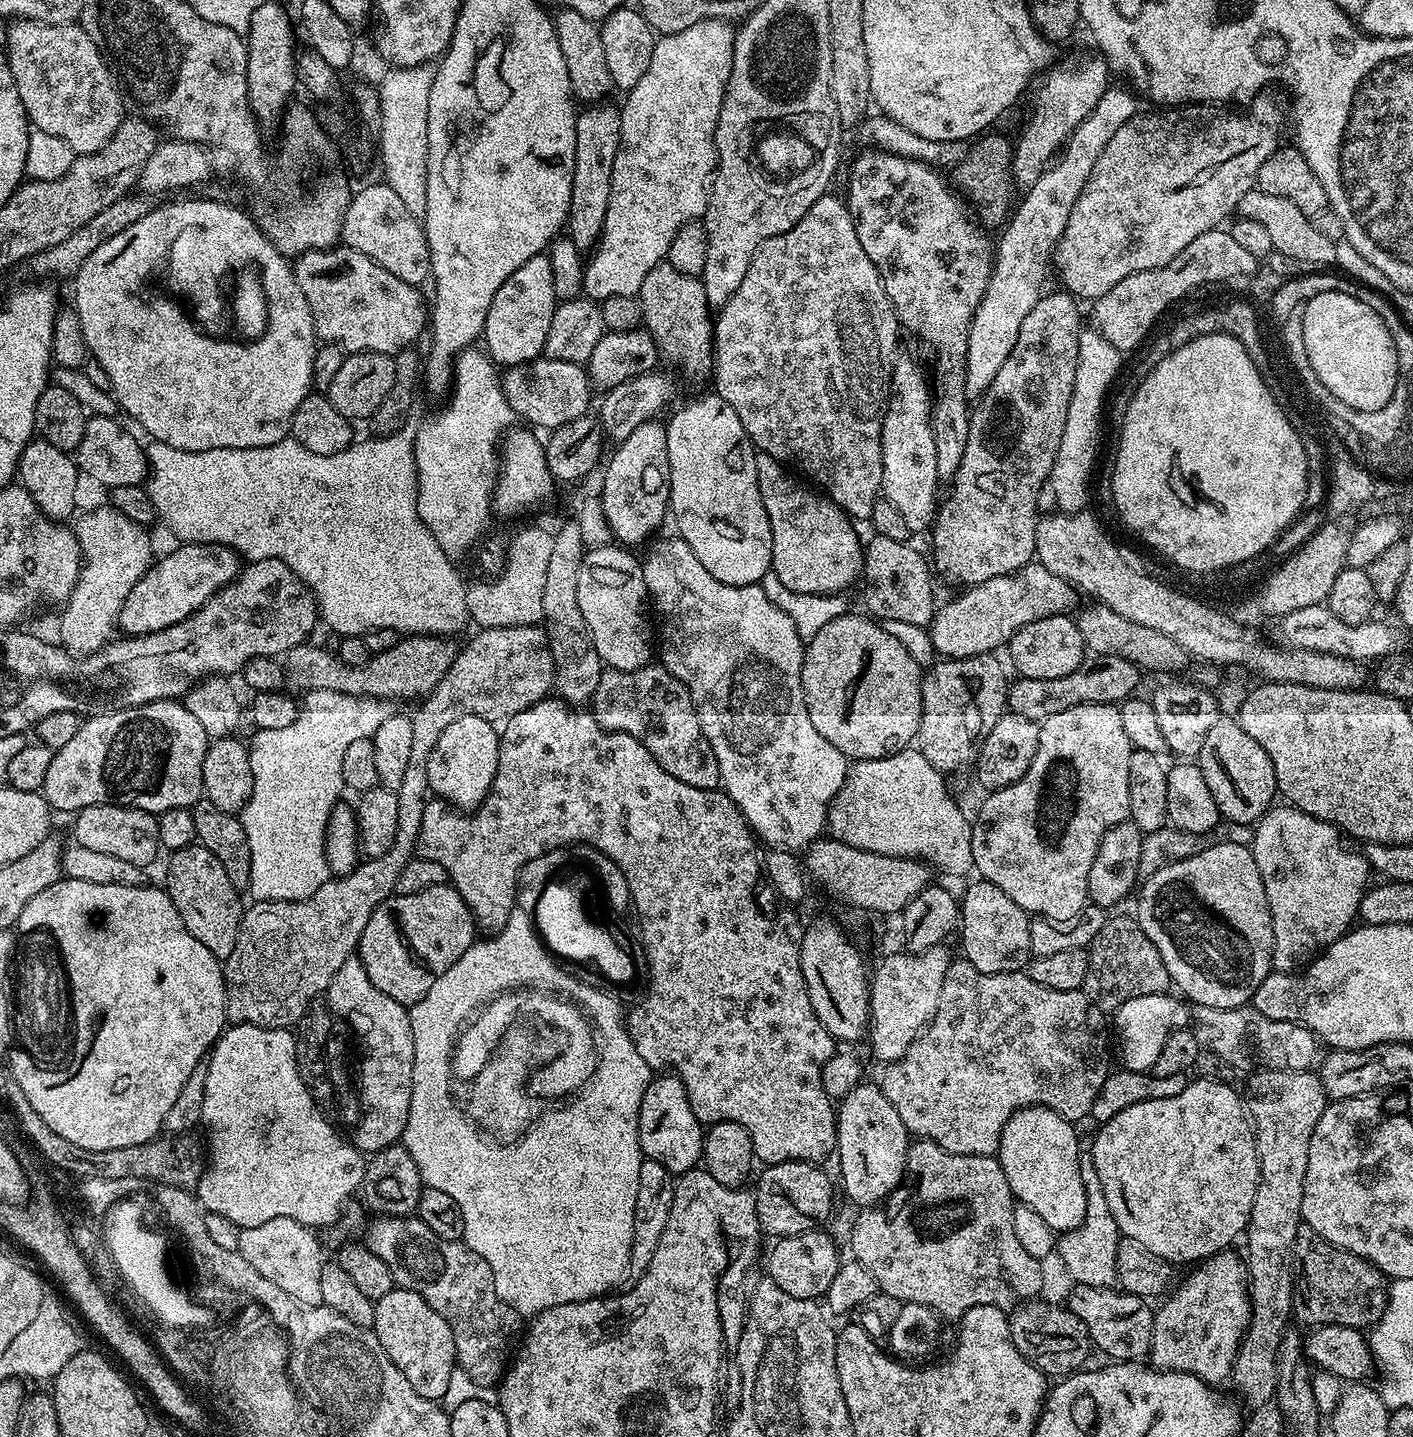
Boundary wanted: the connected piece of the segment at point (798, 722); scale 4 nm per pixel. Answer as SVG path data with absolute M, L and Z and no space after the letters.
M673 538L673 540L660 540L648 552L648 557L643 557L642 567L644 569L644 586L647 595L650 597L650 604L656 607L656 612L660 615L660 636L658 632L658 660L668 673L674 678L678 678L688 688L688 693L696 704L696 713L702 726L702 734L706 742L714 750L714 758L718 758L718 770L720 771L720 784L723 791L728 793L728 797L736 804L737 810L744 816L744 823L752 830L761 841L764 840L776 850L787 850L793 854L807 849L808 845L821 839L825 830L826 821L829 819L829 807L844 780L848 776L850 767L849 757L844 756L818 730L814 730L814 722L810 722L810 714L806 710L804 701L804 691L802 690L802 666L804 665L805 641L801 640L794 622L770 598L766 598L763 587L759 583L755 584L723 584L698 562L694 550L686 541Z

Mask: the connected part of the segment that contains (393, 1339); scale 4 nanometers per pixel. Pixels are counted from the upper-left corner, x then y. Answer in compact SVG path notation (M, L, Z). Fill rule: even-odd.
M393 1287L382 1299L375 1301L375 1308L371 1329L390 1362L402 1370L406 1382L410 1382L422 1398L443 1401L446 1386L450 1386L450 1374L458 1368L454 1334L450 1326L446 1326L446 1318L418 1293L405 1288Z

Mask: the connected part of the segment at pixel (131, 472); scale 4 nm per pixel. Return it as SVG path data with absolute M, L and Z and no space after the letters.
M89 415L84 421L84 432L74 449L74 463L104 490L116 487L143 485L150 472L145 445L139 444L126 429L111 416Z

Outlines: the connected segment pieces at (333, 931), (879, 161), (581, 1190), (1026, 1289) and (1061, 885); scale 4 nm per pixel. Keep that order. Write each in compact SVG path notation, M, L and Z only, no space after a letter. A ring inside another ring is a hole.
M539 625L500 626L481 629L476 633L478 634L474 638L470 639L465 646L463 644L457 651L450 669L439 679L431 694L423 697L415 705L416 713L411 713L414 739L410 749L410 766L406 766L406 775L403 776L399 786L394 789L398 798L398 834L394 838L390 850L386 850L386 854L373 860L365 859L363 862L357 863L351 872L341 875L339 878L329 878L322 887L314 890L312 896L307 896L304 899L308 904L318 906L318 910L320 910L320 928L322 928L320 948L330 952L330 954L322 954L322 960L324 960L322 966L328 970L328 974L338 974L338 970L342 970L342 962L346 962L357 951L360 935L365 930L370 916L374 914L375 908L380 903L395 893L398 874L402 874L406 862L410 862L416 856L416 839L418 838L418 829L422 826L422 810L430 799L428 763L434 746L438 746L438 738L442 738L442 730L446 730L446 726L450 726L450 722L458 722L458 718L467 716L477 716L493 722L509 720L514 714L545 699L553 689L555 666L548 636L543 627Z
M892 150L876 151L862 153L848 172L848 213L856 221L858 242L862 242L862 250L870 254L870 262L874 262L882 278L888 301L896 311L901 329L905 333L913 332L920 339L921 346L933 356L932 433L936 474L940 478L951 478L956 475L962 462L970 434L970 401L964 394L968 335L976 308L992 277L994 240L983 232L985 229L975 219L972 221L968 217L969 205L957 195L951 183L948 185L944 181L943 171L921 160L898 156Z
M518 907L513 908L506 926L499 929L491 938L484 939L488 940L482 942L480 940L474 943L449 969L438 975L436 979L433 979L425 997L418 1003L411 1005L408 1017L410 1018L410 1026L414 1034L414 1070L412 1071L410 1114L406 1118L402 1143L410 1154L410 1158L414 1158L414 1162L418 1166L421 1181L434 1190L446 1190L450 1194L450 1198L454 1198L454 1202L458 1202L458 1206L462 1206L462 1222L464 1223L463 1243L476 1251L482 1258L486 1258L486 1262L494 1274L494 1290L498 1290L498 1294L502 1299L510 1306L514 1306L514 1310L518 1310L521 1317L532 1318L535 1317L536 1313L545 1312L548 1308L553 1308L559 1304L569 1304L579 1300L590 1300L594 1296L603 1296L609 1290L615 1289L617 1287L615 1284L623 1276L626 1276L628 1272L628 1259L630 1258L632 1243L634 1242L634 1210L636 1209L636 1199L638 1198L638 1170L640 1169L640 1161L642 1159L640 1135L638 1134L638 1118L640 1117L640 1107L642 1106L642 1094L646 1094L646 1086L650 1079L650 1069L648 1063L642 1058L642 1054L638 1054L632 1037L628 1034L627 1027L622 1023L622 1012L620 1016L619 1006L606 993L599 992L598 989L591 988L590 985L583 984L580 980L575 980L570 973L563 972L555 964L557 961L553 959L548 948L542 943L534 927L533 917L529 913Z
M920 1138L908 1145L906 1176L907 1183L897 1188L887 1200L883 1201L882 1206L863 1209L859 1213L860 1217L857 1218L856 1224L854 1220L850 1228L852 1252L856 1255L853 1256L855 1263L866 1266L866 1270L870 1270L870 1274L874 1274L874 1282L879 1291L890 1294L890 1298L898 1298L901 1305L921 1304L926 1306L932 1309L937 1317L943 1318L945 1321L947 1321L946 1319L952 1320L952 1322L959 1321L964 1312L974 1306L994 1306L995 1308L1012 1310L1027 1301L1037 1299L1043 1293L1040 1292L1044 1288L1044 1272L1040 1269L1043 1268L1041 1261L1026 1254L1025 1248L1018 1243L1018 1237L1014 1234L1014 1214L1012 1213L1014 1197L1006 1184L1006 1174L996 1156L954 1154L946 1151L942 1146L938 1146L932 1140Z
M1083 704L1062 710L1062 714L1054 714L1040 724L1040 741L1038 754L1034 754L1034 762L1030 762L1030 770L1005 788L998 788L987 793L988 796L980 804L980 813L974 816L973 832L973 862L975 871L983 879L988 880L998 890L1002 890L1019 908L1029 914L1043 916L1053 922L1072 922L1083 913L1088 899L1088 879L1090 866L1094 863L1096 851L1100 848L1100 840L1115 824L1129 819L1130 810L1130 754L1134 751L1132 743L1126 738L1126 730L1122 726L1119 707L1115 704Z

